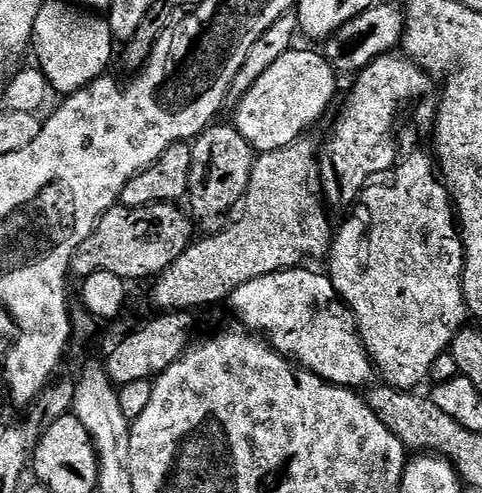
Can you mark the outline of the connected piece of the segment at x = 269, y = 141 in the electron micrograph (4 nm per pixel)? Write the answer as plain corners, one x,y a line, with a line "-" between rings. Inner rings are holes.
295,46
280,54
280,58
252,82
251,89
241,93
239,100
242,101
234,112
232,126
258,154
294,144
329,110
338,90
338,80
339,73
322,57
321,51
305,52
301,46

